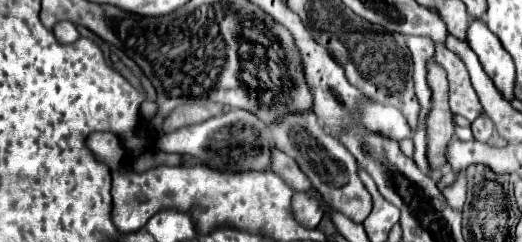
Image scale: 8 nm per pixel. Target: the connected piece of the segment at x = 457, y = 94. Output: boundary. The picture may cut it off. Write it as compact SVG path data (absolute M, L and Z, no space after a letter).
M436 42L436 52L434 52L434 62L446 70L448 76L448 106L454 114L462 114L470 122L474 122L480 116L486 116L476 90L472 88L468 70L464 62L452 54L446 44Z

